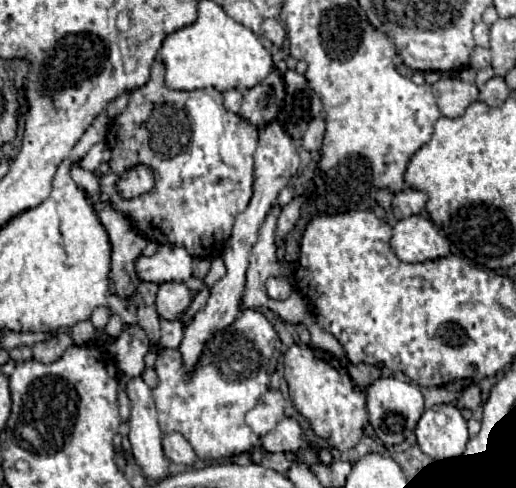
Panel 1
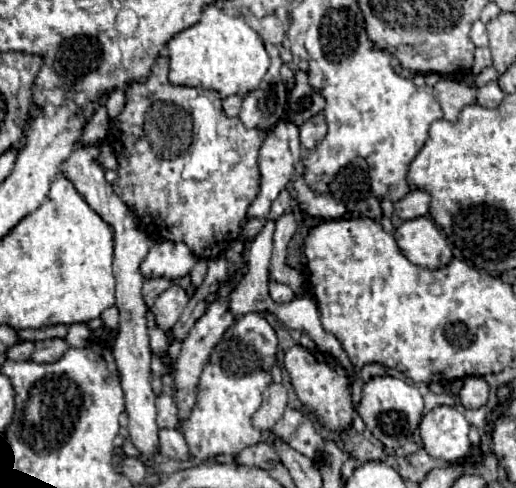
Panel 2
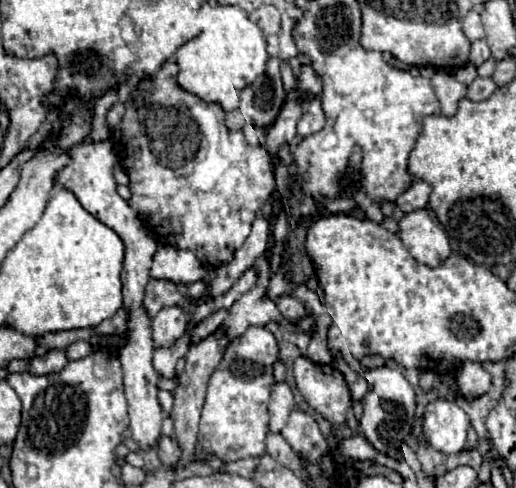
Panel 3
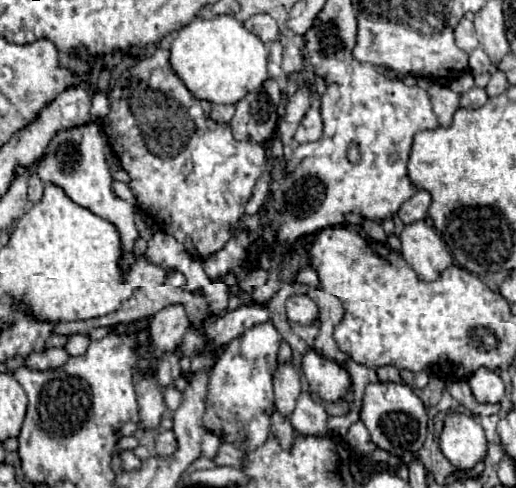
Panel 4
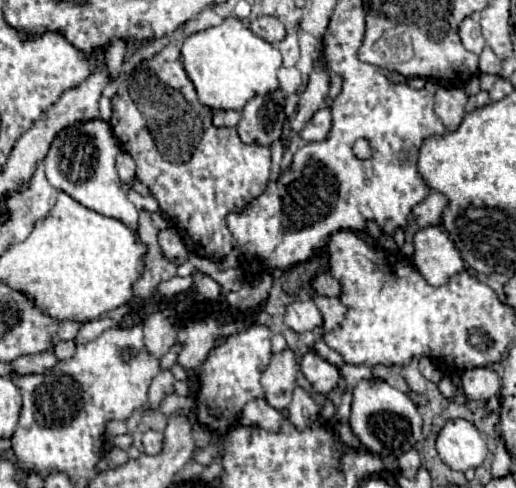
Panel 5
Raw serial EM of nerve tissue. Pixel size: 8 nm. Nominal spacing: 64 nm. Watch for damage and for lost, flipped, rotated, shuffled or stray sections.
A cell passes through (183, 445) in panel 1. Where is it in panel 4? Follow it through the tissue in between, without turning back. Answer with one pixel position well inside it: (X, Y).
(166, 443)

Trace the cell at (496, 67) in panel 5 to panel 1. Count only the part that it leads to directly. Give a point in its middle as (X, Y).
(480, 59)

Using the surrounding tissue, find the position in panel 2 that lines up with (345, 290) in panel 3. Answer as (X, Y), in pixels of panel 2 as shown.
(349, 299)

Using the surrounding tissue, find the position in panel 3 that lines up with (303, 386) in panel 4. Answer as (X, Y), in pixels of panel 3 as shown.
(299, 394)

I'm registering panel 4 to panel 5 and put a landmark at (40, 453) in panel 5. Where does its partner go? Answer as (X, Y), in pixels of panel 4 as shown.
(48, 454)

